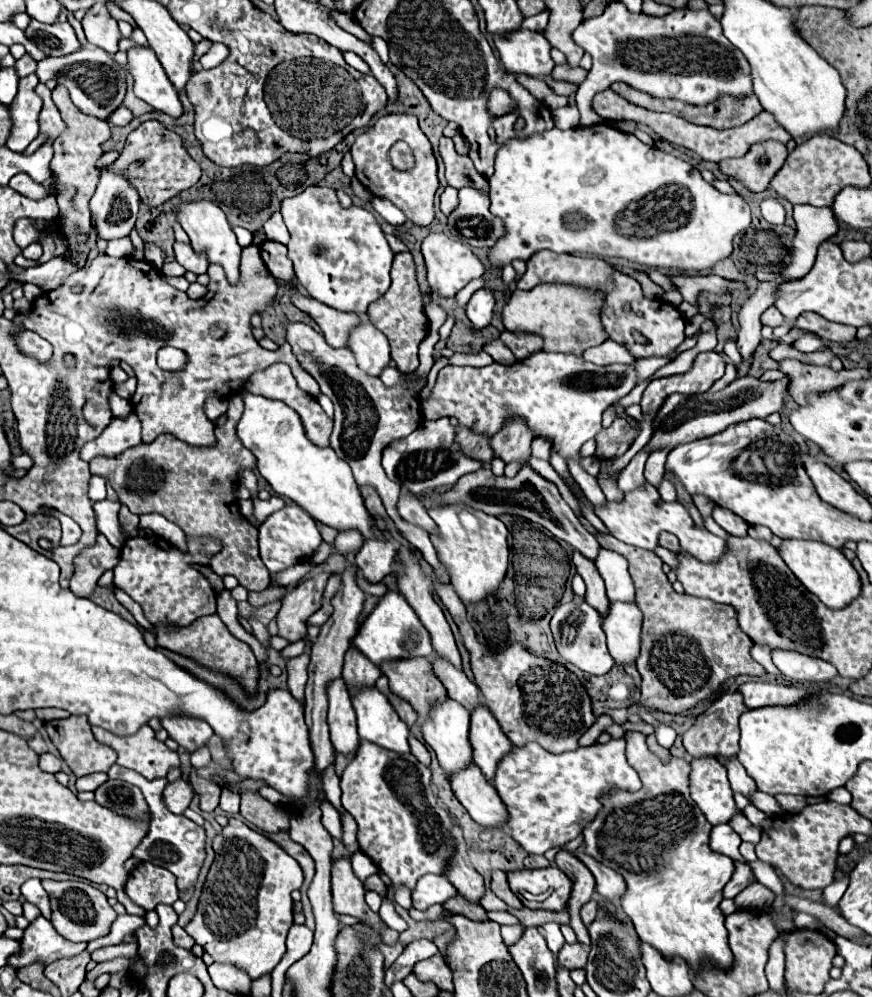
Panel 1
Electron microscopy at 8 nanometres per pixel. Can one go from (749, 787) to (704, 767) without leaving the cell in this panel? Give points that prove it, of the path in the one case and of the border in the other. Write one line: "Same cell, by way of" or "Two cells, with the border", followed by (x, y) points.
Two cells, with the border (723, 761), (724, 767), (727, 769), (730, 787), (732, 788), (732, 791), (734, 793)

